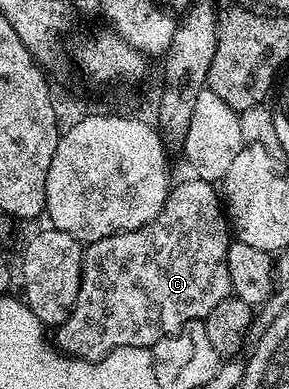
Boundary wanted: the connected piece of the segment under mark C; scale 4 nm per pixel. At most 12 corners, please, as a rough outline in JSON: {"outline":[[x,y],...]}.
{"outline":[[219,188],[85,248],[63,352],[153,348],[231,294]]}

